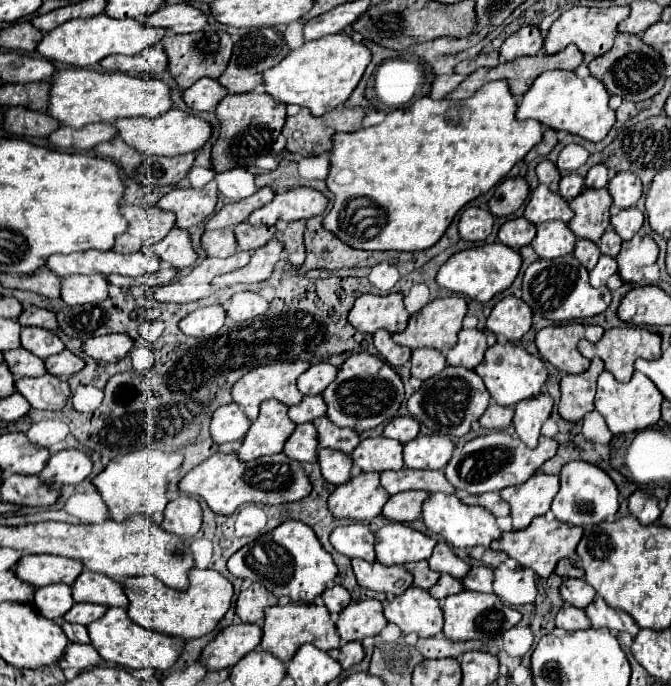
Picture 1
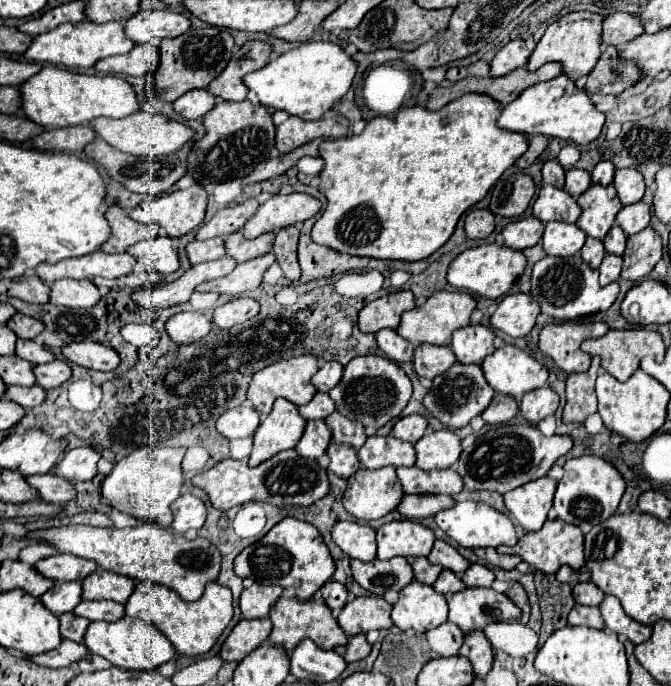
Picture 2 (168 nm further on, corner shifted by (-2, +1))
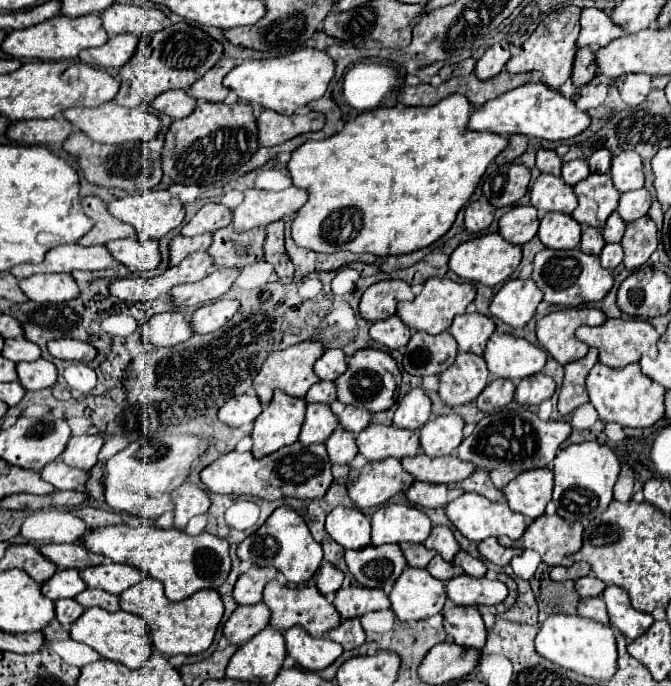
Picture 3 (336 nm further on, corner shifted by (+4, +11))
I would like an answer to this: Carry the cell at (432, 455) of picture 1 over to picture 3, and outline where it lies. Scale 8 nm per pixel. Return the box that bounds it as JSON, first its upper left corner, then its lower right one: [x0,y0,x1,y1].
[420,415,464,457]

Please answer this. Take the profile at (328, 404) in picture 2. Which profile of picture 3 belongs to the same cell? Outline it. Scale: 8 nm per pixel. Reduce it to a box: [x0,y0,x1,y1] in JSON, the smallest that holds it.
[304,381,336,405]

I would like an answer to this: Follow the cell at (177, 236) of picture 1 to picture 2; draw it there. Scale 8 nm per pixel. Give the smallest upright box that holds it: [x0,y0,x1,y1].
[128,237,180,275]

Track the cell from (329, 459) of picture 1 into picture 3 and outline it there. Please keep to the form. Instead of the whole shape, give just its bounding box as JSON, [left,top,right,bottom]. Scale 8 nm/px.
[326,427,358,465]

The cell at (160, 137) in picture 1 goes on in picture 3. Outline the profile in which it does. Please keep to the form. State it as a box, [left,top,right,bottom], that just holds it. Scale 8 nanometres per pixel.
[64,101,160,143]

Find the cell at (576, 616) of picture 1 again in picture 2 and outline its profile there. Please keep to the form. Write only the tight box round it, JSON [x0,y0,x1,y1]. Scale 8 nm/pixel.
[568,605,604,629]

